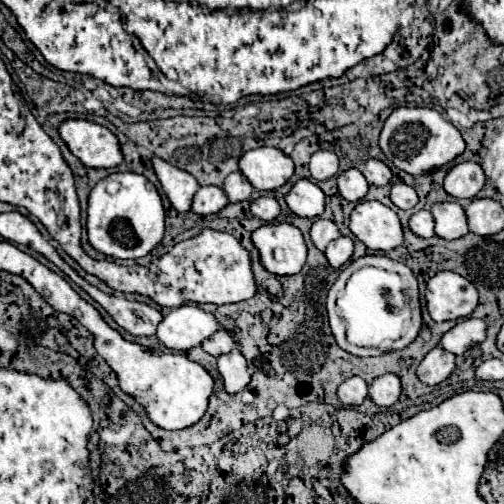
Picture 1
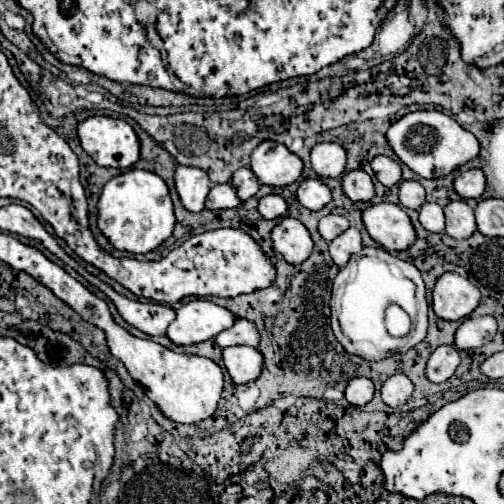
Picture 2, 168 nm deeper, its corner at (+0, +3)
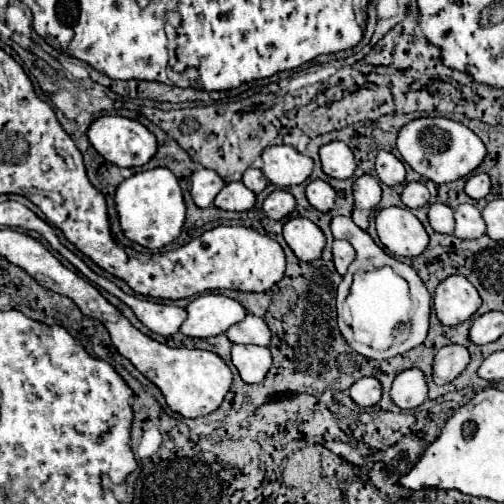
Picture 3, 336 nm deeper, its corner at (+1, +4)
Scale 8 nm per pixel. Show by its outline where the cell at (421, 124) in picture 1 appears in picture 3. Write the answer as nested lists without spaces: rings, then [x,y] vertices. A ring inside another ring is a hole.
[[[417,118],[409,124],[405,124],[397,138],[397,148],[403,156],[403,160],[423,178],[433,180],[435,184],[453,182],[457,178],[463,178],[471,174],[485,158],[487,148],[481,142],[481,138],[469,130],[467,126],[449,120],[449,118]]]

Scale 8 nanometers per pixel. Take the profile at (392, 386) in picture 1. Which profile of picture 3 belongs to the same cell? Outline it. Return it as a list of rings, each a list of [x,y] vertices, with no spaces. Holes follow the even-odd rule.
[[[409,368],[409,370],[401,372],[393,380],[391,398],[403,410],[421,406],[427,400],[427,382],[425,382],[423,372],[419,368]]]

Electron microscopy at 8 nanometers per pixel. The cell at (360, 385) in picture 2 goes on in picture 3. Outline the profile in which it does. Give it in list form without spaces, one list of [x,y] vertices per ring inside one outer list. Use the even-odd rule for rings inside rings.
[[[361,378],[351,386],[351,398],[359,406],[375,406],[381,400],[381,382],[377,378]]]

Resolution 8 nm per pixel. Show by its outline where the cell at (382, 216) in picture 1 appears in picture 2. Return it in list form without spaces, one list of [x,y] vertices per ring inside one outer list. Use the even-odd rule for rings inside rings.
[[[374,203],[362,211],[362,221],[370,237],[386,251],[408,249],[414,239],[410,217],[394,203]]]

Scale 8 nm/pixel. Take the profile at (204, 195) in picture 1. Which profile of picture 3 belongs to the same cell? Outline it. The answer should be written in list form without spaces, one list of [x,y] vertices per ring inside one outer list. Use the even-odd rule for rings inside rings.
[[[229,182],[217,194],[215,206],[221,210],[233,210],[233,212],[251,210],[255,206],[255,194],[249,188],[245,188],[243,182]]]

